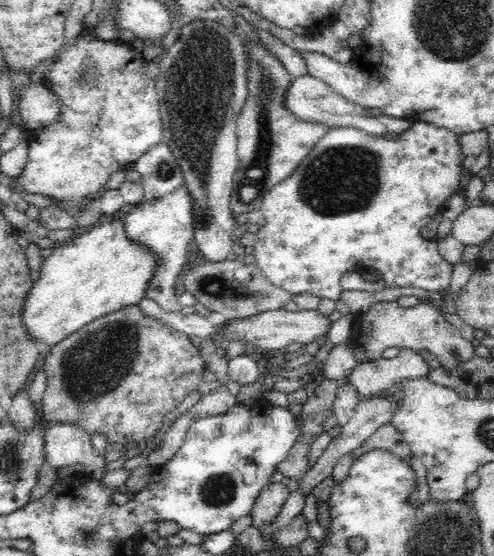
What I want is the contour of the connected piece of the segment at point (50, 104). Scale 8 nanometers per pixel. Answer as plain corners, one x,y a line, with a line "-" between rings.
31,83
17,92
17,102
25,131
49,127
61,113
61,102
47,85

